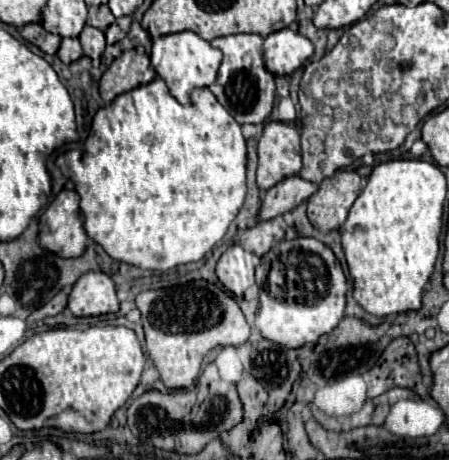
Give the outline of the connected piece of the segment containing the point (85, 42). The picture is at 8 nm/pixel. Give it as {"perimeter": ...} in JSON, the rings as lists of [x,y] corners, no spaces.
{"perimeter":[[[85,26],[83,32],[79,34],[79,42],[83,46],[83,54],[89,56],[93,60],[93,64],[97,64],[97,60],[101,58],[103,50],[105,50],[105,34],[99,28],[93,26]]]}

